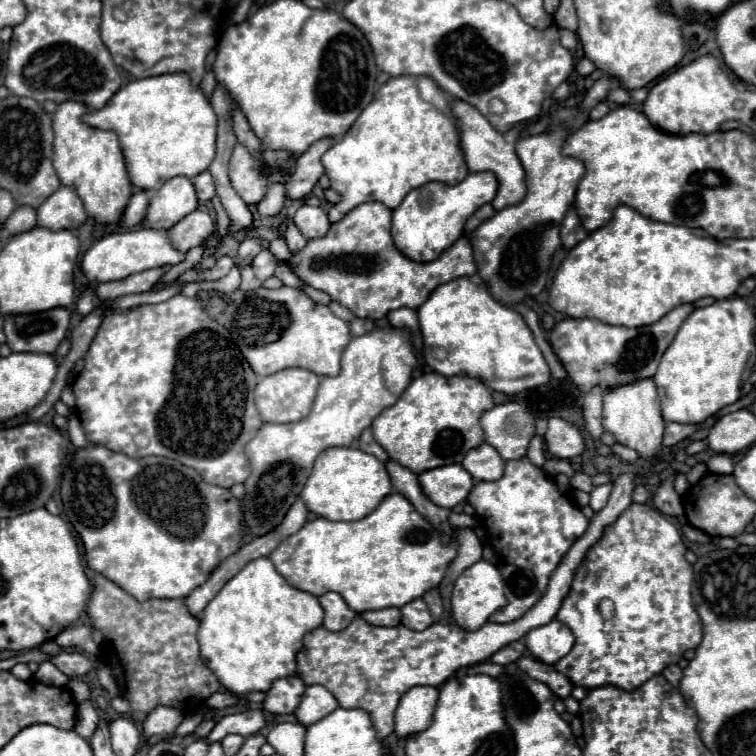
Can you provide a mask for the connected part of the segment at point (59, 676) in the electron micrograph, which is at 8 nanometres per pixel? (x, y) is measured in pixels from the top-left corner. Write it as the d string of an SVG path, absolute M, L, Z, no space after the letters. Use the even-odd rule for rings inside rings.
M42 662L38 672L34 674L38 682L42 684L52 684L52 686L66 686L66 682L70 680L66 674L62 674L54 664L50 662Z

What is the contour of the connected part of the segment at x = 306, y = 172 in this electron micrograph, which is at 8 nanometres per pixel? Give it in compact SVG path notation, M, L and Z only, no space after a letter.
M330 138L318 140L296 160L296 168L290 176L290 180L284 184L286 196L290 200L300 200L312 192L318 178L324 174L324 166L322 166L320 158L332 146L332 142L334 140L330 140Z

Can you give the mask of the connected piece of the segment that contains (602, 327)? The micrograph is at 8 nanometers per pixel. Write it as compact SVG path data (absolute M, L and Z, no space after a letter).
M682 304L668 312L656 324L644 328L624 328L624 326L608 326L598 320L560 320L550 332L550 344L558 356L558 360L568 370L568 376L576 384L582 394L588 394L592 388L600 386L602 390L618 388L624 384L632 384L644 378L654 378L656 368L660 364L662 354L674 340L678 328L692 312L690 304Z

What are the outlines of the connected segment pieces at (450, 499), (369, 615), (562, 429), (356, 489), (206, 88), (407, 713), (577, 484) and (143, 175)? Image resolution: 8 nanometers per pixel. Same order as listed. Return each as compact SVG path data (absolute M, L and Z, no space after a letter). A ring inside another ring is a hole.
M450 464L450 466L440 466L432 468L428 472L422 472L418 476L422 492L442 508L454 508L460 502L464 502L474 488L472 476L460 466L460 464Z
M382 608L382 610L368 610L362 618L372 626L398 626L400 624L400 610L398 608Z
M560 417L548 420L548 432L544 440L548 452L560 460L572 460L584 452L582 432L572 422L566 422Z
M328 448L316 462L314 470L300 494L310 512L328 520L360 520L368 516L388 494L392 480L386 466L372 454L358 448Z
M211 69L207 70L201 82L201 88L207 98L211 97L216 84L217 80L213 71Z
M434 686L410 688L398 704L394 718L394 732L406 738L414 732L422 732L424 728L428 728L428 724L432 722L436 700L438 700L438 688Z
M576 472L576 474L570 478L570 486L572 486L574 490L582 490L582 492L592 492L592 488L594 488L590 476L584 474L584 472Z
M186 74L132 80L104 108L86 114L82 122L118 134L130 182L140 190L158 190L172 176L194 178L214 160L216 114L202 90L192 88Z

